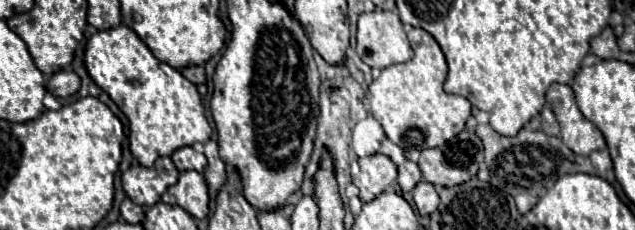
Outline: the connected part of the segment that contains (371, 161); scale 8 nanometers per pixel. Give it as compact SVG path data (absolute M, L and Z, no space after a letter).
M369 155L359 159L359 173L353 183L359 187L359 199L363 203L379 197L387 185L397 181L398 170L393 161L385 155Z

